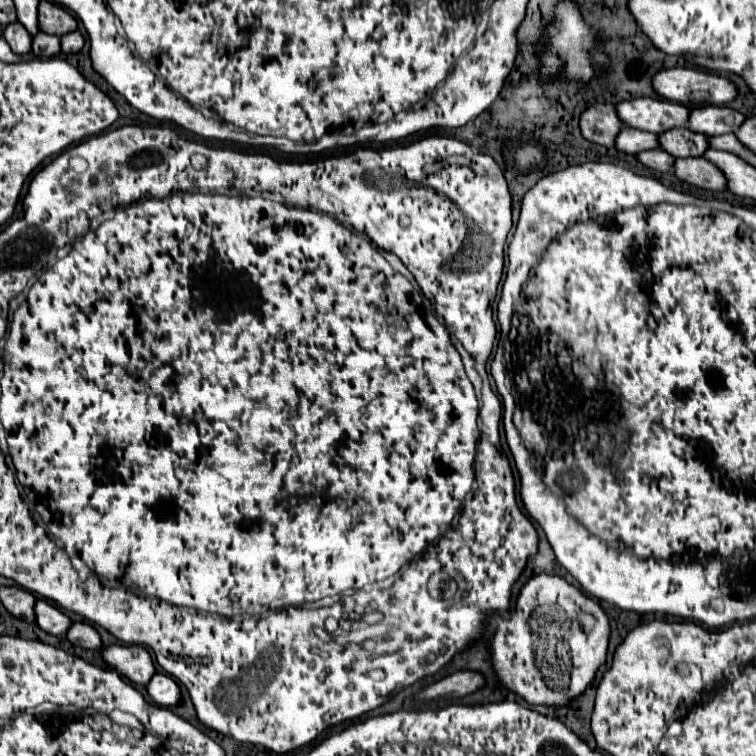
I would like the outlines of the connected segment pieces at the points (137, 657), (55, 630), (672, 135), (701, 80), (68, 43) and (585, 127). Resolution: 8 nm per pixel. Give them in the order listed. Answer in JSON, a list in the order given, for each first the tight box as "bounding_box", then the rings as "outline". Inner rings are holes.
[{"bounding_box":[102,645,154,685],"outline":[[[110,645],[102,651],[102,659],[136,685],[146,685],[150,681],[150,675],[154,675],[150,653],[142,645],[138,653],[134,653],[134,647],[130,645]]]},{"bounding_box":[34,599,72,635],"outline":[[[42,599],[36,601],[34,615],[36,615],[38,627],[52,635],[66,635],[66,627],[70,627],[70,623],[72,623],[60,609],[56,609],[54,605],[50,605],[48,601],[42,601]]]},{"bounding_box":[658,127,706,159],"outline":[[[688,127],[668,129],[658,135],[658,147],[666,151],[668,155],[680,159],[680,157],[700,157],[702,151],[706,151],[706,137],[690,131]]]},{"bounding_box":[652,67,736,107],"outline":[[[674,67],[656,73],[652,79],[652,89],[660,97],[686,107],[726,105],[736,97],[736,89],[728,79],[688,67]]]},{"bounding_box":[60,31,84,53],"outline":[[[74,31],[74,33],[66,33],[64,37],[60,37],[60,43],[62,43],[64,53],[78,53],[84,45],[84,37],[80,31]]]},{"bounding_box":[580,103,624,147],"outline":[[[594,103],[580,115],[582,137],[596,145],[614,147],[614,135],[622,127],[624,125],[616,115],[614,105],[608,105],[608,103]]]}]

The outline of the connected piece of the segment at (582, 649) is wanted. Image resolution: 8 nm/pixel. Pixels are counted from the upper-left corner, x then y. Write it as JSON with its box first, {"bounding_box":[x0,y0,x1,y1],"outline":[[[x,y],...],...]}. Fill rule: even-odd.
{"bounding_box":[488,573,610,707],"outline":[[[538,573],[520,589],[510,617],[498,623],[488,651],[500,687],[520,695],[528,705],[568,707],[606,663],[608,641],[610,621],[598,602],[558,575]],[[580,613],[592,615],[590,625],[580,623]]]}

